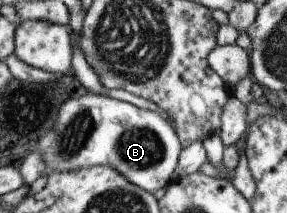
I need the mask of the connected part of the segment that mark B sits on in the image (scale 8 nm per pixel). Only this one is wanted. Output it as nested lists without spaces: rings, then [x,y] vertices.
[[[90,92],[80,98],[68,99],[58,108],[54,126],[36,140],[35,148],[38,152],[42,152],[42,160],[48,172],[68,172],[104,164],[112,166],[116,172],[124,174],[128,182],[152,194],[176,178],[174,170],[181,149],[176,131],[162,115],[152,110],[138,108],[126,101]]]

